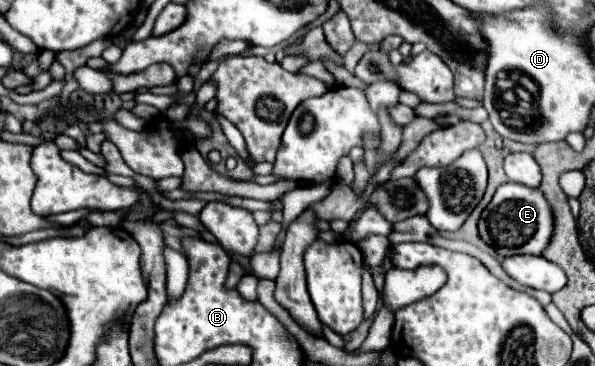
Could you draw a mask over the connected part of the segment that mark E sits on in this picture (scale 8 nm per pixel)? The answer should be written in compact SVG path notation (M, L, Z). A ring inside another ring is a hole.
M506 182L496 192L490 204L484 208L478 220L480 238L492 246L500 256L514 254L542 254L552 236L552 212L538 188Z

